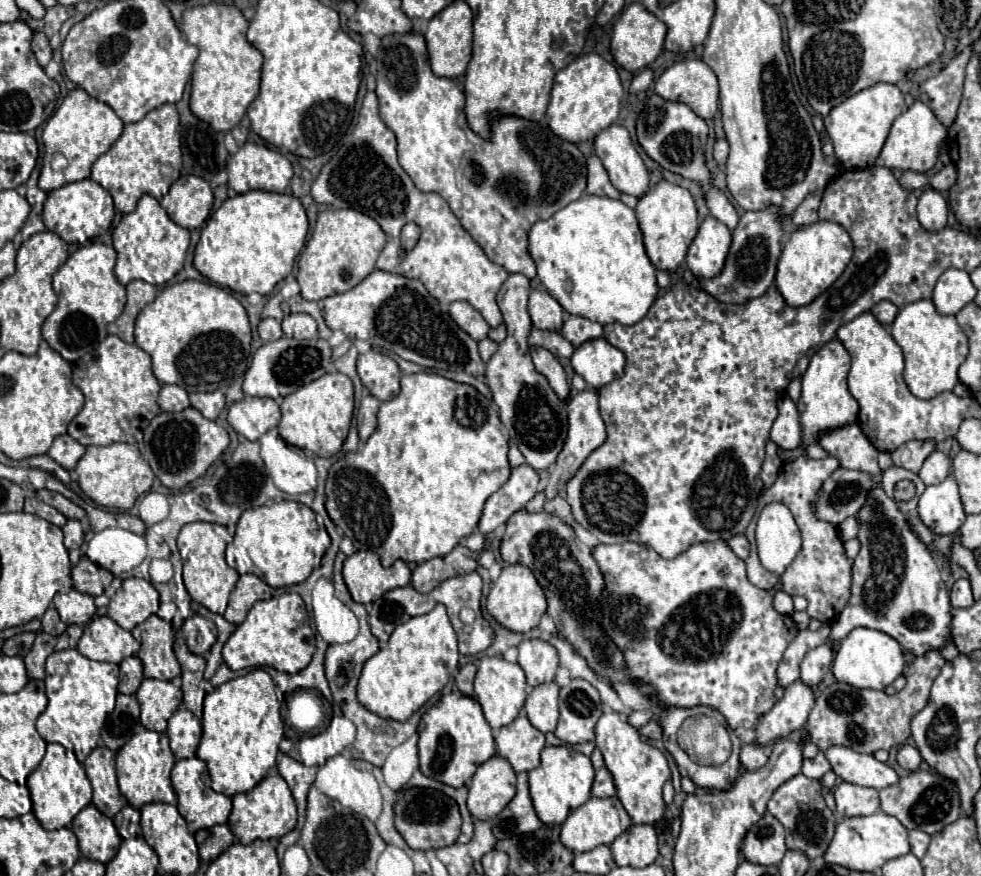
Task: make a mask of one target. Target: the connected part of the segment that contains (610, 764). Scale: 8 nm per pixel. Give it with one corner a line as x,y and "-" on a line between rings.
605,710
595,726
595,742
605,758
605,766
613,776
617,798
631,816
633,824
655,824
665,814
663,802
663,784
671,778
671,770
667,766
665,756
651,744
643,742
637,734
637,728
629,726
623,716

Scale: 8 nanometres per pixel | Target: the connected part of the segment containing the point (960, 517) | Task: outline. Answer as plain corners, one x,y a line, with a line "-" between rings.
947,476
941,484
927,486
919,498
917,512
935,534
957,532
965,522
965,510
953,476

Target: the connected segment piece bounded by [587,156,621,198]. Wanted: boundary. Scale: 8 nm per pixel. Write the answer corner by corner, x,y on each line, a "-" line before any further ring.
597,156
587,158
587,194
595,196
607,196
607,198
619,198
619,190
613,188
601,160

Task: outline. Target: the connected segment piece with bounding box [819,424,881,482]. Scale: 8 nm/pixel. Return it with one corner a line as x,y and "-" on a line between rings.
857,424
821,436
819,444
839,460
841,468
869,472
877,482
881,482
881,468
877,466
879,450
871,446

